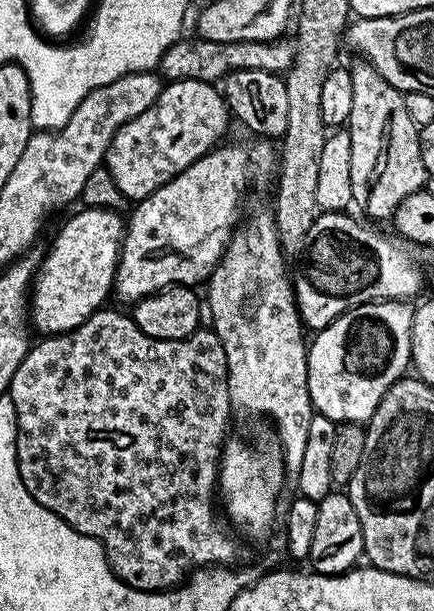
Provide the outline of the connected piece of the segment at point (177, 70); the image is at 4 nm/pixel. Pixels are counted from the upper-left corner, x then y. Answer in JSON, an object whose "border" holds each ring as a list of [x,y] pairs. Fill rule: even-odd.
{"border":[[[198,36],[186,38],[171,45],[158,64],[158,73],[167,82],[180,82],[188,78],[215,84],[239,69],[259,69],[282,75],[294,59],[295,47],[286,37],[276,38],[273,42],[218,42]]]}

